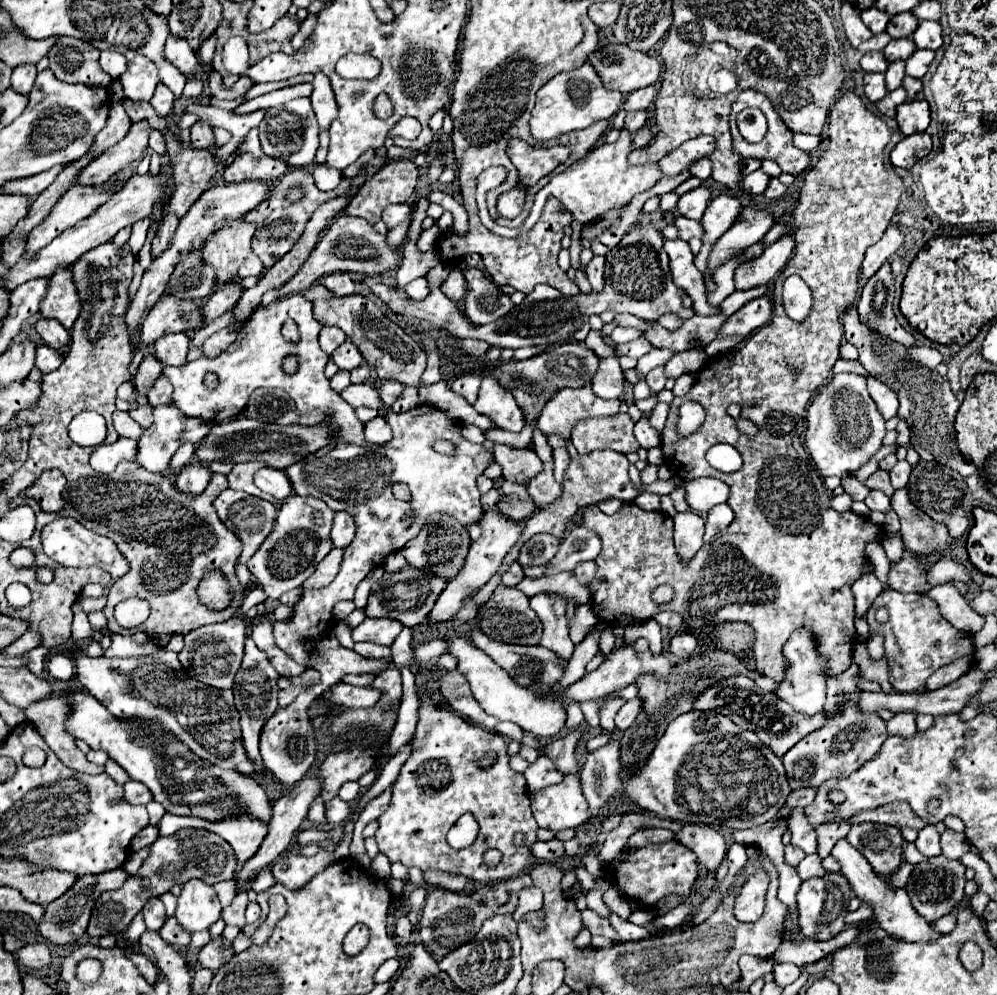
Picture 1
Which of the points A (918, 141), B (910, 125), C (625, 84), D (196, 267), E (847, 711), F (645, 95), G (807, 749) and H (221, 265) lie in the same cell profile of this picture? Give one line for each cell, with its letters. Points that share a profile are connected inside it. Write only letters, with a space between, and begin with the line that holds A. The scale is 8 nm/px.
A
B
C
D
E G
F
H

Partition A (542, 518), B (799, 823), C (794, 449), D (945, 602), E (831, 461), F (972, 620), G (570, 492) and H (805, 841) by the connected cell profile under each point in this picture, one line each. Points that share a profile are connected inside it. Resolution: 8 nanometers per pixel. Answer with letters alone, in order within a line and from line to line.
A G
B H
C
D F
E

